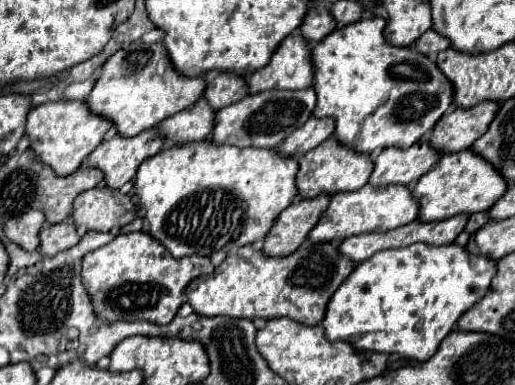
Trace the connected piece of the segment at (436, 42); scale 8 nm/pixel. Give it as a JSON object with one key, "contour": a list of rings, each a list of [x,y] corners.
{"contour":[[[428,30],[428,32],[424,32],[424,34],[416,40],[414,48],[416,48],[420,54],[424,54],[424,56],[434,58],[438,52],[442,52],[442,50],[448,48],[448,40],[446,40],[444,36],[436,36],[434,30]]]}

